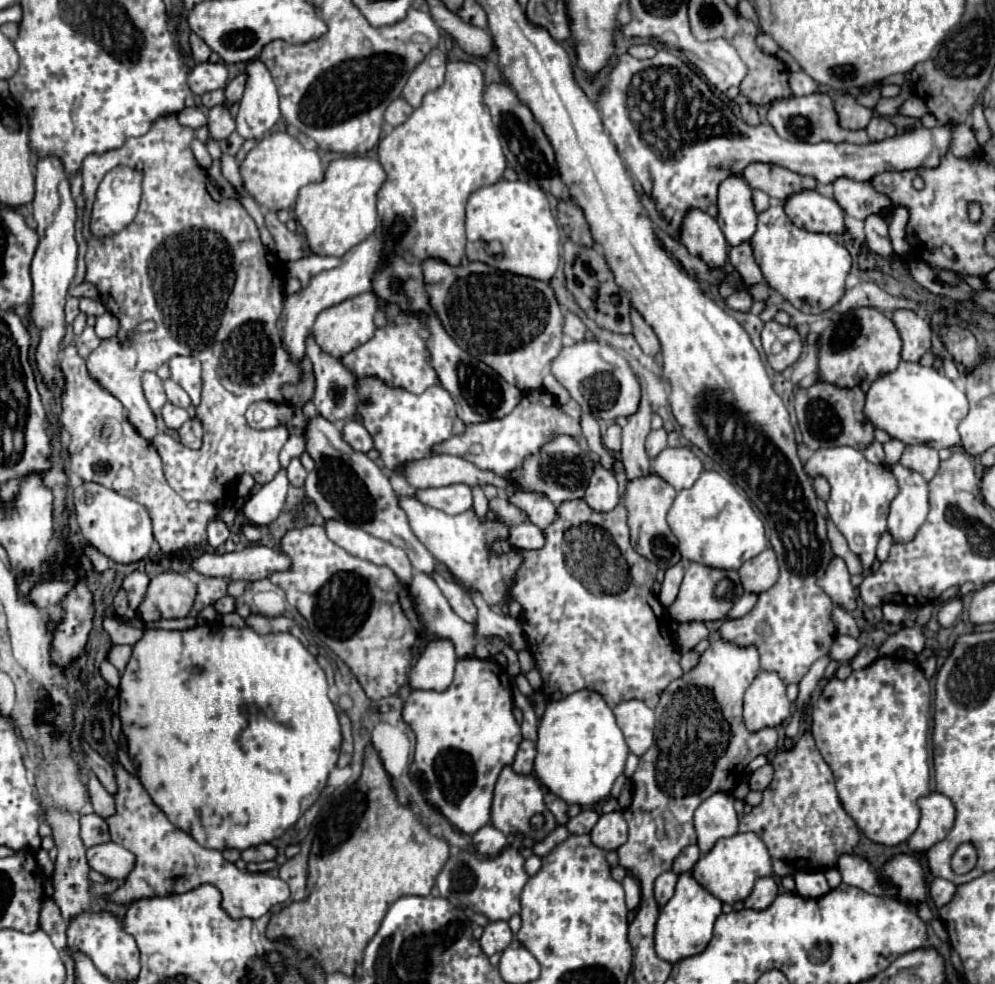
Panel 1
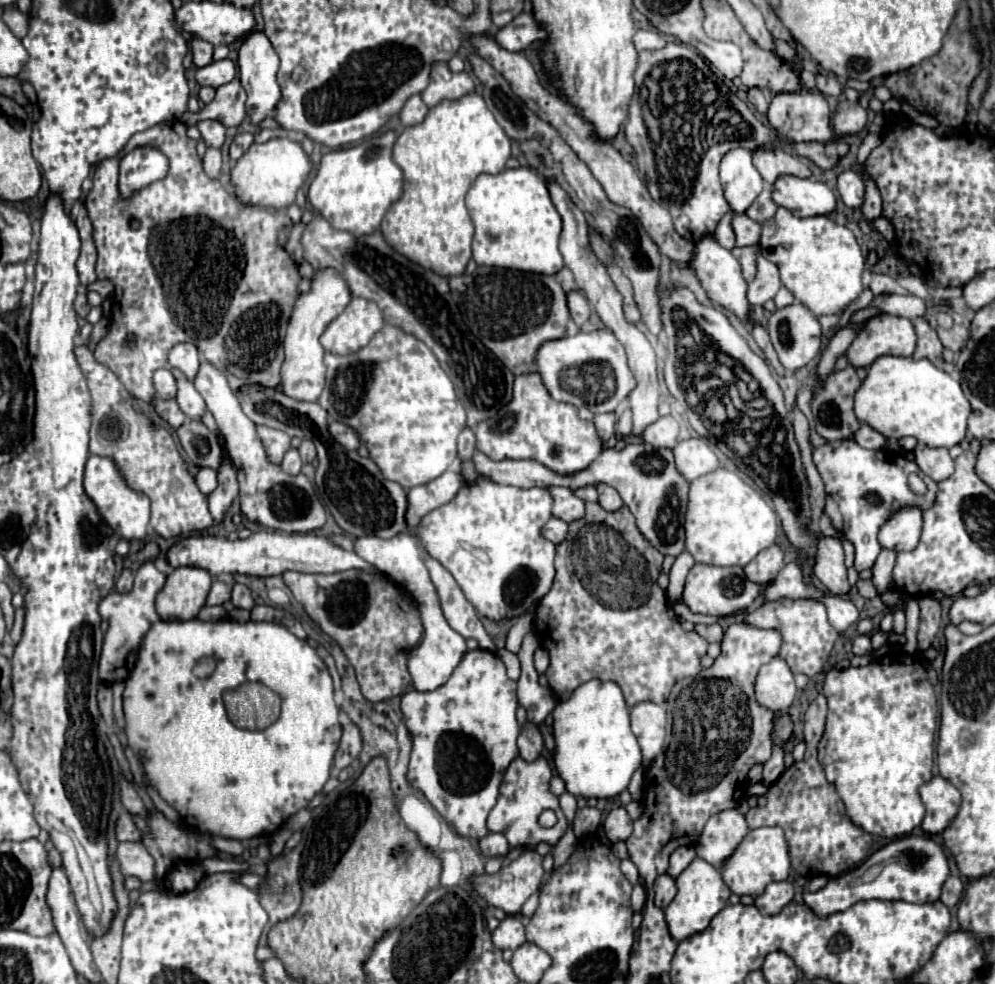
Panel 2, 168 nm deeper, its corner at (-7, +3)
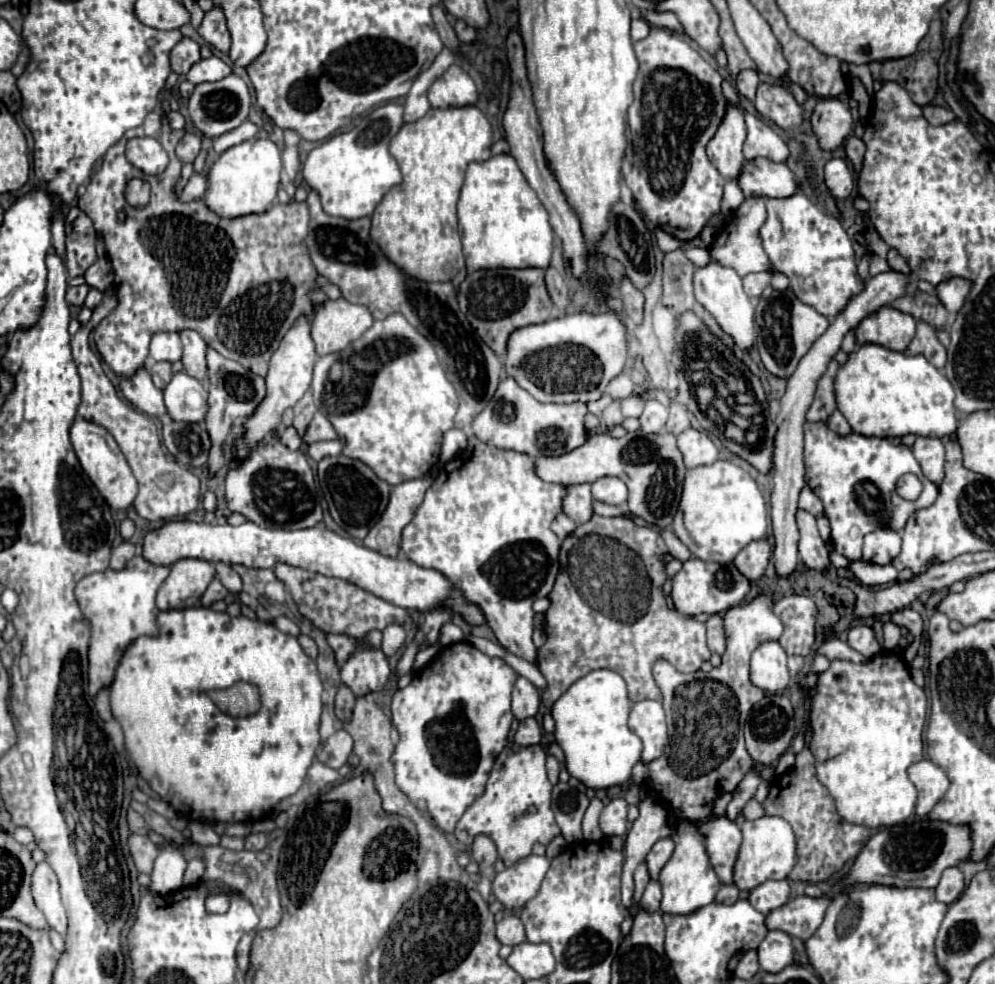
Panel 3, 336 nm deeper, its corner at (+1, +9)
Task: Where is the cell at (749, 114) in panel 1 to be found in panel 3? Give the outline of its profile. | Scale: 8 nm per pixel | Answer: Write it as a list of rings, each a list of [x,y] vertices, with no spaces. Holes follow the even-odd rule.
[[[742,71],[736,79],[736,89],[740,95],[744,95],[748,101],[754,99],[758,87],[758,71]]]

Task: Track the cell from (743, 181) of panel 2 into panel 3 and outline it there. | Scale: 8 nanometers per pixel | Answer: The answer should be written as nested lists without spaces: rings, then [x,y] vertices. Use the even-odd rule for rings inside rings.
[[[728,103],[726,115],[714,135],[708,143],[708,157],[716,165],[716,169],[730,179],[736,179],[742,173],[742,167],[746,163],[742,155],[742,145],[746,139],[746,125],[744,125],[744,113],[738,105]]]

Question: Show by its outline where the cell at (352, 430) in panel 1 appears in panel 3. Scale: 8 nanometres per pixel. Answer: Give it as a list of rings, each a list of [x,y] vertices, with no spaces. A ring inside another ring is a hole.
[[[316,411],[312,421],[308,423],[308,429],[306,429],[306,435],[302,437],[302,441],[310,445],[316,441],[330,441],[330,439],[336,439],[336,431],[334,431],[332,423],[320,411]]]

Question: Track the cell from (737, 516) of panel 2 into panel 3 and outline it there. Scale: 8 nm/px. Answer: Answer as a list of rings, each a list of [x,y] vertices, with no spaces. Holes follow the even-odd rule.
[[[716,461],[686,473],[684,491],[676,515],[680,513],[688,535],[710,555],[708,561],[730,563],[750,541],[764,539],[768,511],[756,481],[730,461]]]

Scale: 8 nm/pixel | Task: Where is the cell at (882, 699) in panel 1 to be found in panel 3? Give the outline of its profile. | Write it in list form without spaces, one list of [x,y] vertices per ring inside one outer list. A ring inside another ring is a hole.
[[[892,651],[878,653],[866,663],[832,661],[828,671],[820,673],[818,693],[812,701],[810,719],[814,729],[812,753],[816,757],[818,781],[834,797],[840,817],[848,823],[876,827],[892,827],[904,823],[916,807],[916,787],[908,779],[908,765],[922,759],[922,729],[926,721],[926,695],[910,679],[906,663]]]

